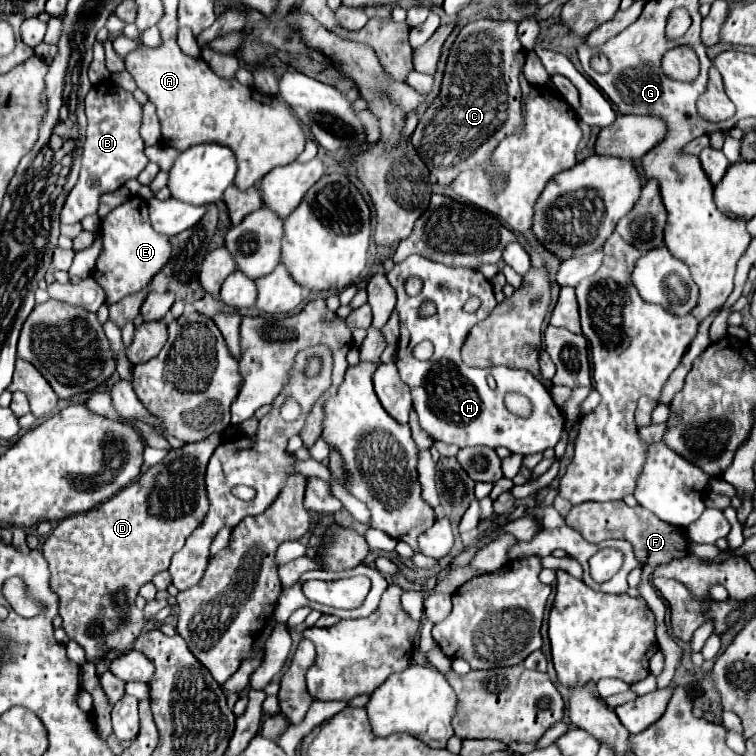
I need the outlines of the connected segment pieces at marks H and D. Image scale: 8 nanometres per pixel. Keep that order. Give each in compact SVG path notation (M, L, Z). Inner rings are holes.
M408 256L404 262L396 264L390 272L386 272L386 278L396 290L396 312L400 316L400 340L394 362L398 366L402 382L410 386L414 410L418 412L422 430L426 430L426 434L434 440L456 444L460 448L478 444L490 448L506 446L514 454L534 454L544 452L546 448L554 448L564 430L564 416L554 404L548 388L544 388L526 370L514 370L506 366L472 368L460 360L460 348L470 328L476 322L484 320L496 306L490 282L478 270L448 268L424 256ZM414 274L422 278L424 286L418 296L408 296L404 292L404 278ZM476 294L480 298L480 308L476 312L464 312L462 306L466 304L466 300ZM424 302L432 302L438 312L426 318L420 316L420 306ZM422 340L430 340L434 344L434 356L428 362L420 362L412 356L412 346ZM488 374L496 380L494 390L488 388ZM506 392L522 392L524 396L528 396L534 404L532 416L522 418L512 414L504 406Z
M210 434L206 440L186 444L180 450L170 450L162 462L148 468L138 482L132 482L122 492L102 502L86 514L76 514L58 522L48 540L42 544L42 554L50 564L50 588L60 594L58 614L62 616L64 632L76 640L92 662L98 654L128 648L144 628L144 614L134 606L140 586L150 582L156 572L168 570L172 556L184 546L186 538L200 526L208 512L208 498L204 488L206 464L218 444L220 434Z

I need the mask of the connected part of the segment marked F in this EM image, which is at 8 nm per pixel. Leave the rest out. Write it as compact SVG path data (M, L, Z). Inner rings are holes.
M582 502L568 512L568 526L582 534L592 544L598 544L608 538L628 540L634 548L634 554L642 566L660 566L672 562L674 558L684 558L688 552L686 530L662 522L658 516L642 506L626 506L624 502Z

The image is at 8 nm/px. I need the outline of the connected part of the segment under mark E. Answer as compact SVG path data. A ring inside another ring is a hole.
M130 196L128 202L124 202L104 218L102 236L104 248L96 260L92 278L104 288L106 306L112 306L124 296L146 288L154 274L158 274L170 258L170 242L150 226L148 206L140 196Z

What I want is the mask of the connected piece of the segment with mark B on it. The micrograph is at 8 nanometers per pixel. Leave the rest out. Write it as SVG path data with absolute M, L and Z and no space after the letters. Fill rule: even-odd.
M110 80L92 86L92 90L86 96L86 118L88 130L82 154L82 172L62 208L62 224L76 224L84 216L96 214L98 198L104 192L114 192L126 180L138 178L138 174L148 164L148 158L144 154L144 142L138 132L142 124L142 106L134 100L130 92L124 92Z

